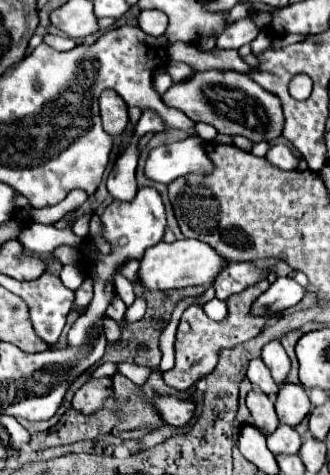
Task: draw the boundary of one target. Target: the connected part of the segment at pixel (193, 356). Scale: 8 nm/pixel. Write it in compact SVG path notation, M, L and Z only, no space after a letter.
M262 280L262 282L256 282L254 286L248 286L246 290L242 290L242 294L234 294L226 300L228 304L228 314L222 322L214 322L210 318L204 318L204 312L202 308L198 306L190 306L184 314L182 314L182 320L180 320L180 326L178 326L178 350L176 350L176 364L172 370L164 372L164 382L176 390L188 390L196 380L204 378L206 374L210 374L216 364L218 364L218 354L222 348L234 348L238 344L242 344L256 337L262 331L266 321L274 317L274 314L270 316L262 316L258 318L252 318L249 316L250 302L254 302L262 292L268 290L268 280Z

